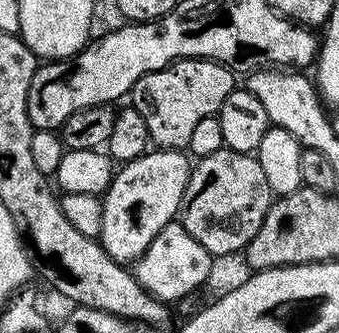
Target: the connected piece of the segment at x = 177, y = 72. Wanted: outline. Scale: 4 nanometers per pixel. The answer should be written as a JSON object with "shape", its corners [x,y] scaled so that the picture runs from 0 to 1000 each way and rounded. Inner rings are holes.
{"shape":[[[525,177],[487,207],[416,231],[392,255],[381,309],[416,339],[428,387],[440,387],[440,420],[460,444],[540,447],[593,351],[643,345],[664,291],[696,270],[693,237],[696,216],[622,177]]]}

